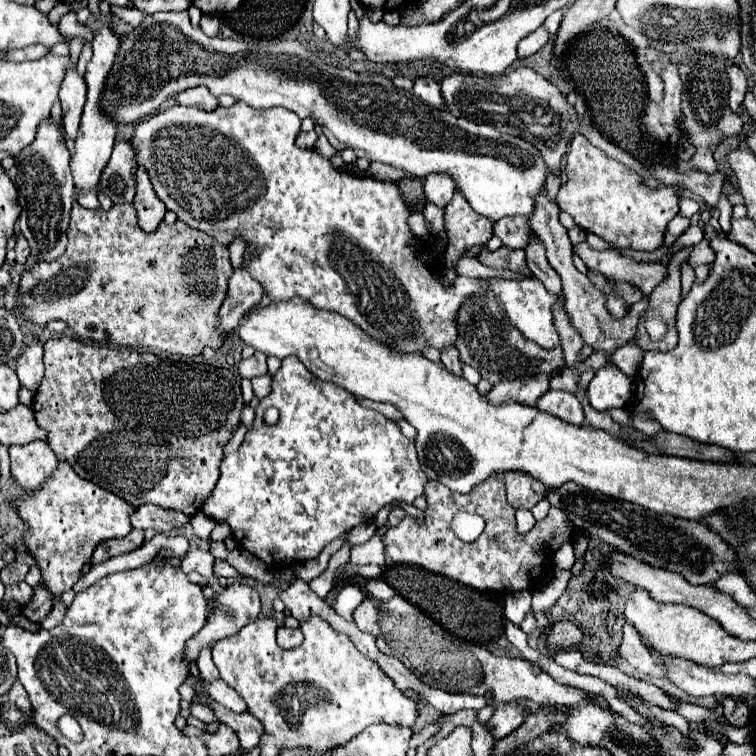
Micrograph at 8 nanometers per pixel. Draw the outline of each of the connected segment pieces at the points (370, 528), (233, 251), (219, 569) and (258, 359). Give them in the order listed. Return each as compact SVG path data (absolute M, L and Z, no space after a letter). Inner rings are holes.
M364 522L350 530L350 544L364 544L374 536L374 532L376 532L374 522Z
M236 238L228 247L230 261L233 268L237 268L242 263L243 253L246 248L245 242L241 238Z
M216 560L214 562L214 574L216 576L224 576L224 578L232 578L232 576L238 576L238 572L224 560Z
M256 352L252 358L248 358L248 360L240 360L240 362L238 362L238 374L240 374L240 378L254 378L254 376L268 374L266 358L268 358L266 354Z

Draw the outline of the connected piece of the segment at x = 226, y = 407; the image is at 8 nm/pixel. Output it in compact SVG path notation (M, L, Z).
M58 334L44 344L44 366L46 374L38 386L38 392L34 396L34 416L40 428L48 432L48 446L54 450L58 458L66 458L68 464L86 480L94 482L100 488L106 488L126 500L132 506L142 506L142 504L156 504L160 508L168 510L178 510L188 516L196 516L202 510L204 500L212 494L212 488L216 488L216 480L220 478L220 460L224 454L220 450L228 444L232 434L236 432L240 424L240 414L244 408L242 400L242 390L240 390L240 378L230 370L222 366L210 366L206 362L174 362L174 360L164 360L158 358L156 354L150 352L130 352L130 350L112 350L106 346L94 346L94 344L84 344L82 340L74 336L64 336Z

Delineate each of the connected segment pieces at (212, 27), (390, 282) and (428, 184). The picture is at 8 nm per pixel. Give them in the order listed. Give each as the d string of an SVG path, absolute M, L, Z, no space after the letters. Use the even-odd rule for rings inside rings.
M202 16L200 20L200 28L204 34L208 34L210 37L216 37L219 31L221 20L217 16Z
M236 102L230 108L222 108L218 106L216 110L200 110L200 108L192 108L192 106L170 106L164 112L154 114L152 118L144 120L138 124L134 138L132 138L132 146L136 148L136 156L138 156L138 164L144 166L150 174L152 186L156 190L156 196L166 204L168 210L172 210L178 220L182 220L184 224L188 224L190 228L196 228L200 232L210 234L216 242L220 244L230 244L236 236L242 236L246 240L246 244L252 244L254 248L258 248L258 256L248 264L248 272L264 286L266 294L272 300L290 300L294 296L300 296L308 302L312 302L312 306L316 308L324 308L324 310L334 310L342 316L346 316L348 320L352 320L356 326L364 328L366 334L370 334L374 340L378 342L386 342L388 348L400 352L400 354L422 354L424 348L432 346L438 350L444 350L448 346L456 346L458 340L458 308L466 298L472 298L476 294L484 294L484 292L494 292L496 298L500 300L502 308L506 310L506 316L510 320L510 324L514 324L516 330L520 330L528 340L536 342L538 346L550 350L560 346L560 334L556 332L554 326L554 304L560 300L556 294L550 294L544 284L540 284L540 280L536 278L524 278L524 280L480 280L480 278L466 278L466 276L456 276L454 284L444 284L444 280L440 276L434 274L434 270L430 268L430 256L424 254L418 246L416 246L416 236L412 234L410 226L408 226L408 216L410 210L406 208L396 184L392 182L382 182L376 180L372 176L356 176L350 174L348 170L336 170L332 168L330 160L322 158L316 150L302 150L296 146L296 136L300 134L300 118L294 112L288 112L284 108L270 108L270 110L256 110L244 102Z
M428 174L424 178L424 194L428 202L434 202L440 208L444 208L452 200L454 188L456 184L448 174Z

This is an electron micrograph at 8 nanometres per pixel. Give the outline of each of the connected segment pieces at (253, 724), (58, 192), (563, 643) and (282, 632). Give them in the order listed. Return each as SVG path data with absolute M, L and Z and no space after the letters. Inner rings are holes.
M212 704L210 706L212 710L214 710L214 714L216 714L216 718L222 722L222 724L226 724L226 726L230 726L236 734L238 734L238 738L240 738L240 752L242 754L246 754L246 752L250 752L254 746L258 746L258 742L260 742L260 736L264 736L264 726L260 724L260 720L256 720L250 712L242 712L242 714L234 714L234 712L230 712L230 710L226 710L222 704Z
M52 118L38 126L36 140L18 154L14 166L8 170L8 176L18 190L18 202L22 208L18 230L28 240L30 254L38 262L52 262L60 258L68 242L66 232L74 202L74 184L70 174L70 152L62 144L62 128L56 126Z
M558 622L552 626L548 640L550 640L552 648L570 648L582 640L582 632L572 622Z
M278 628L278 644L286 650L292 650L296 646L302 644L302 632L300 628L292 630L292 628Z

